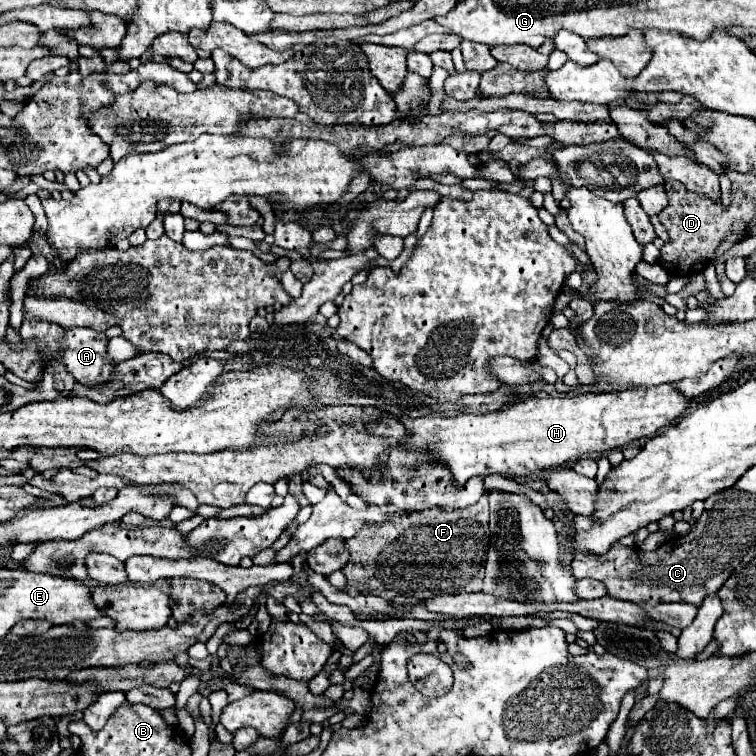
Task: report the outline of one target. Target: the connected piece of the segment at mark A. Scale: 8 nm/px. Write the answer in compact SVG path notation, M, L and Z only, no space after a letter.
M71 328L63 332L63 344L59 348L63 366L83 386L103 386L111 380L117 362L107 354L109 338L105 332L91 328Z

